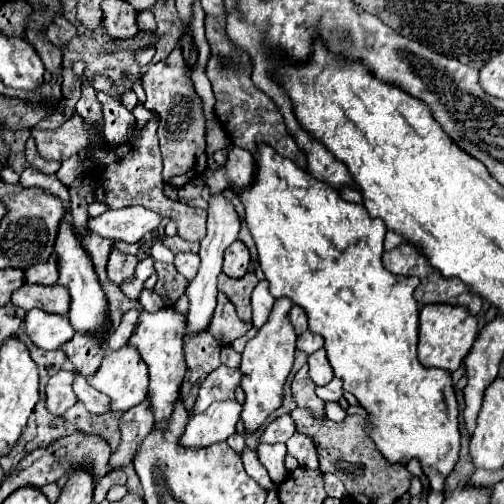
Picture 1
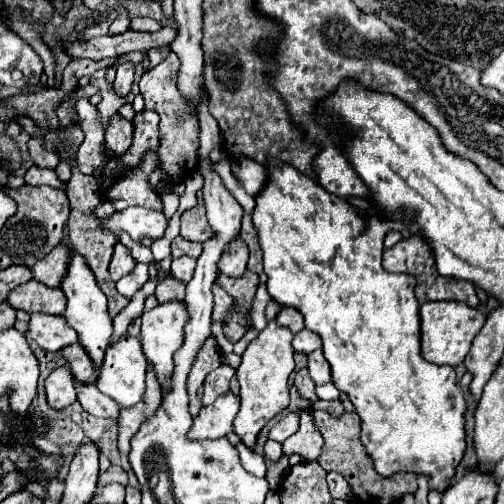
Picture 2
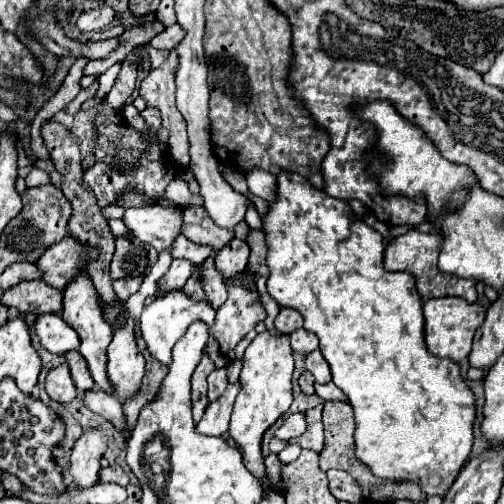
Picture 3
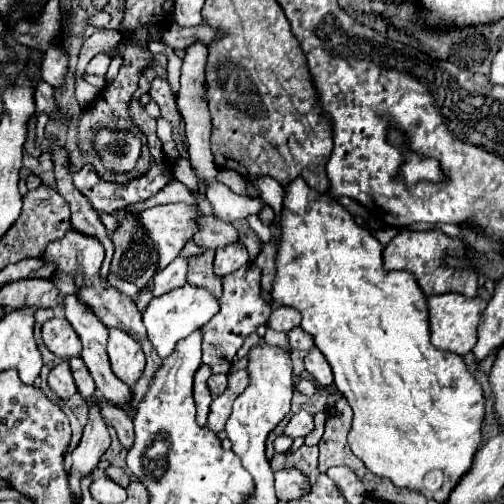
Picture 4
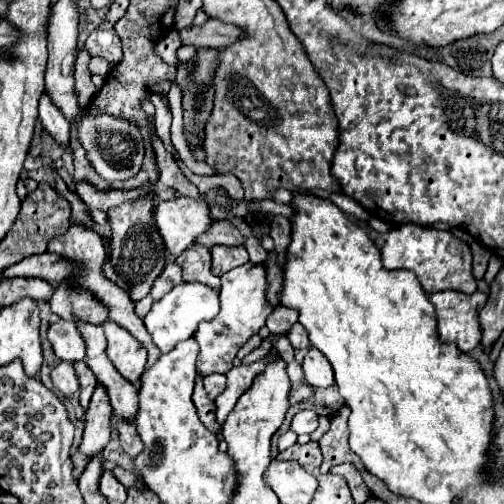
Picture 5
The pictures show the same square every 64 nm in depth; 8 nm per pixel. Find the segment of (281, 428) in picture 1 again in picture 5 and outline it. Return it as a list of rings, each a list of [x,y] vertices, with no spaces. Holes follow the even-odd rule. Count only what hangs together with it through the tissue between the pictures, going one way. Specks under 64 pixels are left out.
[[[302,410],[292,420],[292,430],[296,434],[312,434],[318,428],[318,414],[314,410]]]

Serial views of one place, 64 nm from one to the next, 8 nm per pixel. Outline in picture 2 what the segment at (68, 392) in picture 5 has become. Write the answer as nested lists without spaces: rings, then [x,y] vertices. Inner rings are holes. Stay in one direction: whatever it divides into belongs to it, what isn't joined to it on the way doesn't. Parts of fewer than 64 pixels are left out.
[[[66,366],[56,368],[46,378],[46,394],[48,394],[48,404],[56,410],[64,410],[76,400],[76,382]]]

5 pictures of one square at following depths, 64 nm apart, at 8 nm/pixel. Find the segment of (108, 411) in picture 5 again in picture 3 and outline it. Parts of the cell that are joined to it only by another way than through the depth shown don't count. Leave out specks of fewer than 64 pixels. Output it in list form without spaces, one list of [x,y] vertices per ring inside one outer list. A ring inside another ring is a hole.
[[[100,428],[86,430],[76,442],[70,456],[70,478],[82,490],[96,482],[100,470],[100,456],[104,456],[108,446],[108,436]]]

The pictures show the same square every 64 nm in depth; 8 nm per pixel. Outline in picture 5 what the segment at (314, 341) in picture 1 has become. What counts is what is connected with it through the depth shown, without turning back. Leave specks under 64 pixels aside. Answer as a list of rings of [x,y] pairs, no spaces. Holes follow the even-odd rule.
[[[296,322],[296,324],[290,328],[290,332],[288,332],[286,336],[288,336],[292,348],[310,348],[308,332],[306,332],[306,328],[304,328],[300,322]]]

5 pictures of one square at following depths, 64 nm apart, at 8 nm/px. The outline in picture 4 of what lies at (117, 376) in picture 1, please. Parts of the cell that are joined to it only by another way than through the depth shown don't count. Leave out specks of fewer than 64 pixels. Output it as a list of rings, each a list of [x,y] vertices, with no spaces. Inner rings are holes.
[[[108,328],[108,334],[108,356],[112,370],[122,382],[134,386],[142,376],[146,364],[142,346],[120,328]]]

